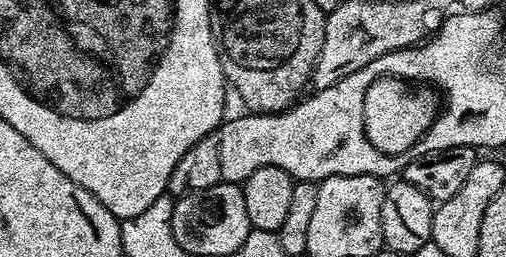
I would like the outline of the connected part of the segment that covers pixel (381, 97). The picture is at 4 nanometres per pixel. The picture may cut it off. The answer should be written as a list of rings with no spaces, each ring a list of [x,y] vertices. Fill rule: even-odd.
[[[401,80],[377,84],[377,87],[370,89],[369,99],[366,100],[367,136],[371,143],[377,142],[378,148],[390,147],[392,150],[406,153],[410,150],[409,146],[416,146],[420,138],[430,131],[435,114],[439,110],[439,95],[429,87],[410,87]]]

